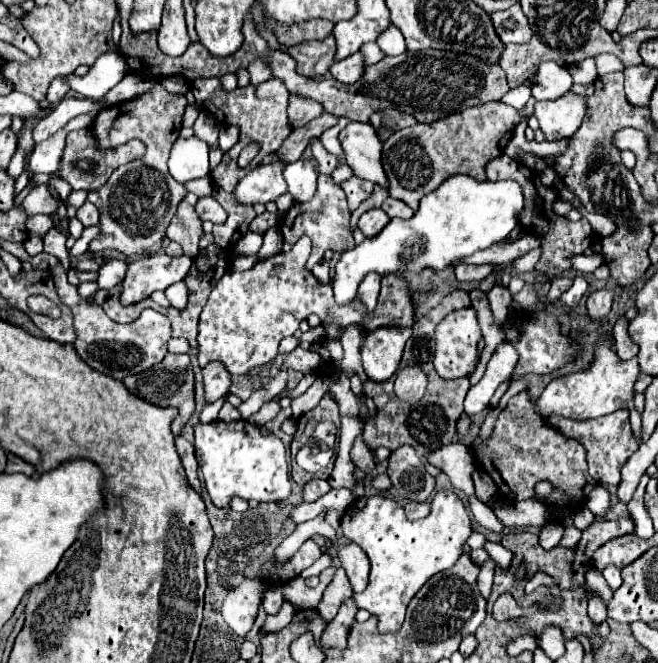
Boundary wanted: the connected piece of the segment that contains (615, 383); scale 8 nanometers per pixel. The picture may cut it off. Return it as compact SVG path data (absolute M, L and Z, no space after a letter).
M602 333L598 337L598 345L594 349L592 365L588 369L552 379L538 399L538 409L542 415L560 413L560 415L572 417L572 419L592 419L592 417L602 417L602 415L612 413L616 409L628 407L632 433L639 440L640 435L642 435L640 433L642 421L640 421L640 413L634 409L634 403L632 403L634 383L638 379L638 373L640 373L638 359L622 361L614 349L614 337L608 333Z

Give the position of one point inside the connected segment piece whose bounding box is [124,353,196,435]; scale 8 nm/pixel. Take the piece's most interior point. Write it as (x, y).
(170, 383)

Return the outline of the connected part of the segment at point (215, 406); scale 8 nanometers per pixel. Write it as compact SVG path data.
M222 397L222 399L218 399L218 401L208 404L199 416L200 421L202 423L210 423L217 420L218 413L225 401L226 397Z

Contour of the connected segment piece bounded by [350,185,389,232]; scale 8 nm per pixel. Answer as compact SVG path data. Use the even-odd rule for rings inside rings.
M375 185L374 190L369 198L364 200L358 209L351 214L350 229L354 232L359 217L372 208L381 207L384 200L389 196L388 191L381 186Z

